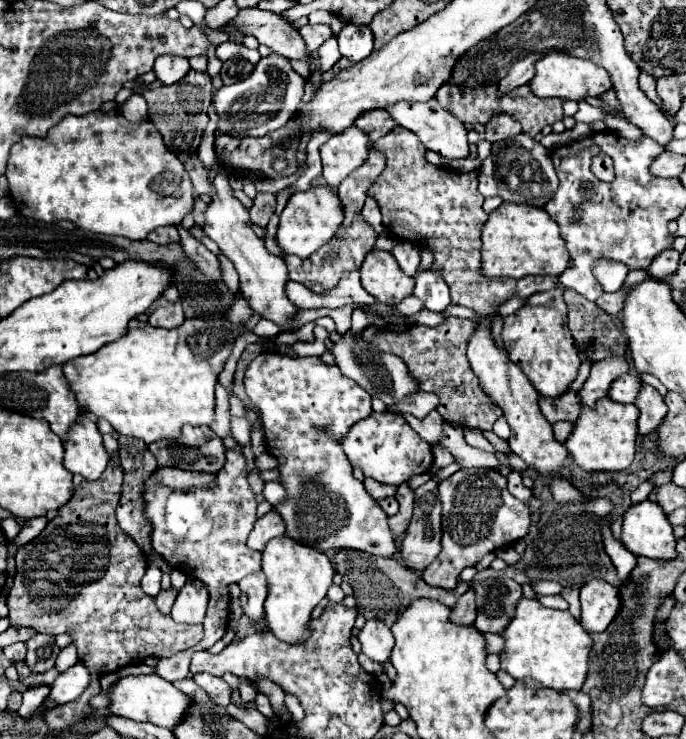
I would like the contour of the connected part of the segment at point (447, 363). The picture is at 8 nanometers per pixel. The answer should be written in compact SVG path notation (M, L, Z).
M445 318L443 324L429 328L421 324L409 324L405 330L389 330L379 326L367 326L363 330L363 338L379 352L389 352L407 364L411 376L419 380L419 388L425 392L435 392L439 396L437 412L443 416L445 422L457 424L461 428L479 428L491 430L493 422L501 416L501 412L491 404L491 398L483 392L479 378L471 372L469 360L465 356L467 344L471 334L475 334L475 322L463 318Z

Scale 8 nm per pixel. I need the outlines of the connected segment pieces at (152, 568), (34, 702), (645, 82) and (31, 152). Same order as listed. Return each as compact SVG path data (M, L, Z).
M149 564L143 580L141 580L141 588L145 592L149 592L151 596L157 596L161 592L161 570L155 564Z
M49 686L29 688L22 694L21 708L17 710L17 714L19 714L19 716L23 716L25 720L32 719L35 712L37 712L37 708L41 706L41 702L43 702L43 700L45 700L49 695Z
M641 70L638 81L641 90L643 90L648 98L651 99L663 111L664 114L666 114L663 103L656 92L656 79Z
M119 110L91 112L87 116L65 116L45 138L23 136L11 148L7 162L9 194L19 214L53 222L57 218L71 220L75 226L93 234L125 236L129 240L143 240L159 226L179 224L193 208L193 184L183 162L169 152L151 120L129 122Z

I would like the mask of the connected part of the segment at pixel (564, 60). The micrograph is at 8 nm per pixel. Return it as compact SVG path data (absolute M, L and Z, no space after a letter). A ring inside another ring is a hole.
M551 50L547 52L539 64L535 64L535 76L529 82L529 88L535 96L541 98L567 98L567 100L583 100L585 96L599 98L603 92L611 88L611 80L603 68L597 64L591 64L589 60L581 60L575 56L569 56L567 52Z

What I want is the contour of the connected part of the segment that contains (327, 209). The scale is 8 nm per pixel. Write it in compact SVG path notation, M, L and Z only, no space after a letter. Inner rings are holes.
M309 188L307 192L295 192L281 212L281 222L277 228L277 246L283 254L293 254L299 258L309 258L325 242L333 238L343 222L341 202L337 192L329 188Z

